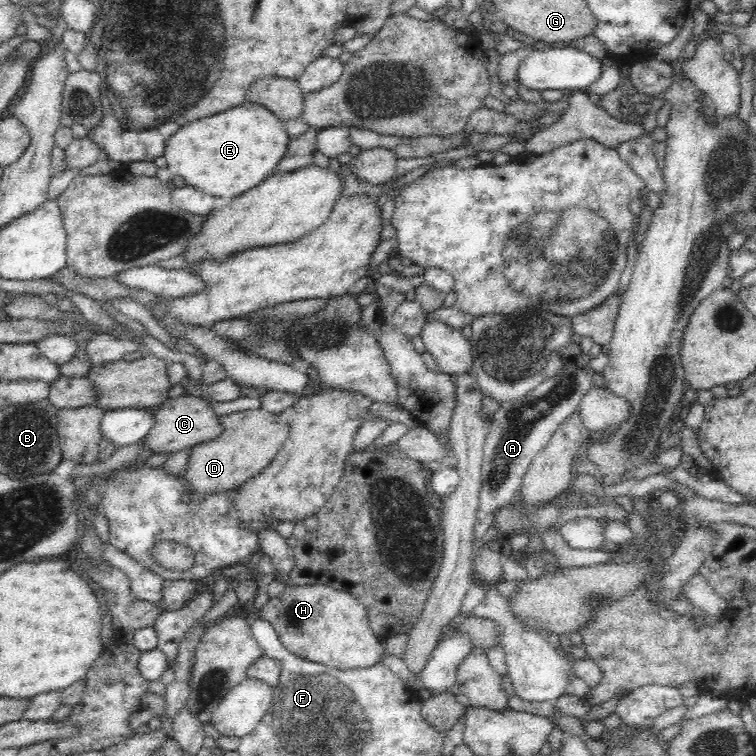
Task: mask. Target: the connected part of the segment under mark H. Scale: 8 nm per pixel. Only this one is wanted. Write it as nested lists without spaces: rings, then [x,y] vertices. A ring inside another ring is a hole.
[[[287,584],[282,594],[272,597],[255,615],[270,622],[284,648],[292,654],[312,662],[318,662],[334,669],[349,670],[369,668],[384,664],[385,645],[374,635],[365,606],[348,592],[339,591],[326,584]]]

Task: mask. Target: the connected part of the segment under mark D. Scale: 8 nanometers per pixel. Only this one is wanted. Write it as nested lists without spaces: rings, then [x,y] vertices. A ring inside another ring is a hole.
[[[262,408],[220,415],[218,421],[222,423],[220,436],[191,447],[188,465],[180,473],[182,485],[184,485],[184,494],[180,497],[188,503],[192,501],[199,503],[206,495],[242,486],[249,478],[262,472],[272,463],[278,451],[283,447],[286,436],[288,436],[288,424],[278,419],[278,413],[274,414]]]

